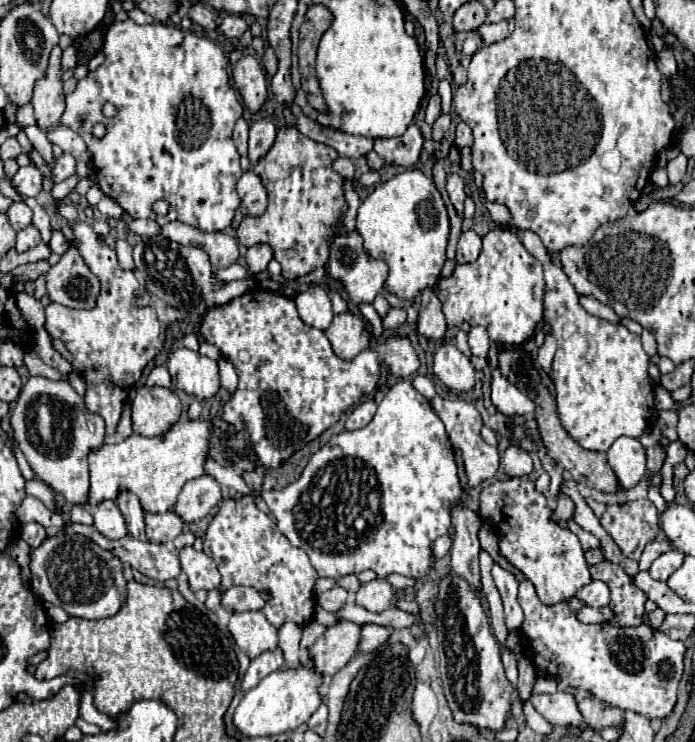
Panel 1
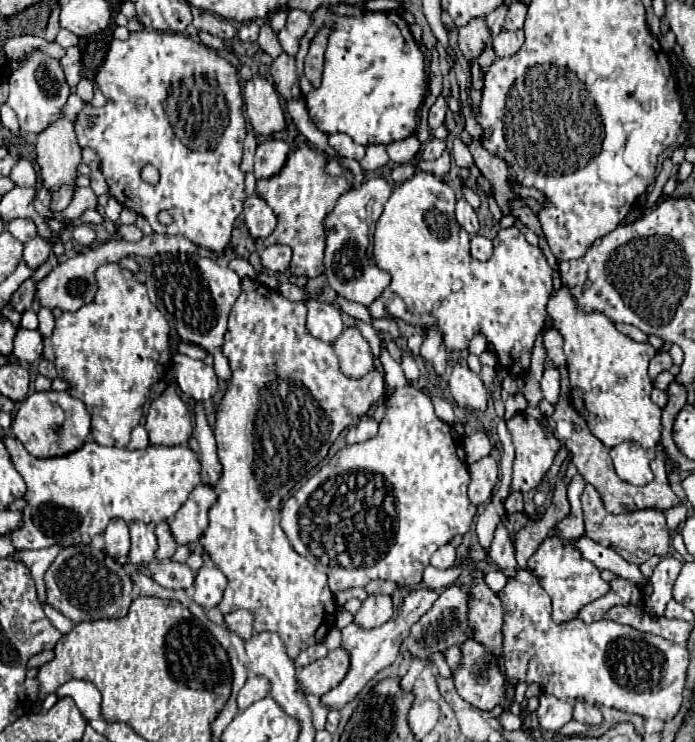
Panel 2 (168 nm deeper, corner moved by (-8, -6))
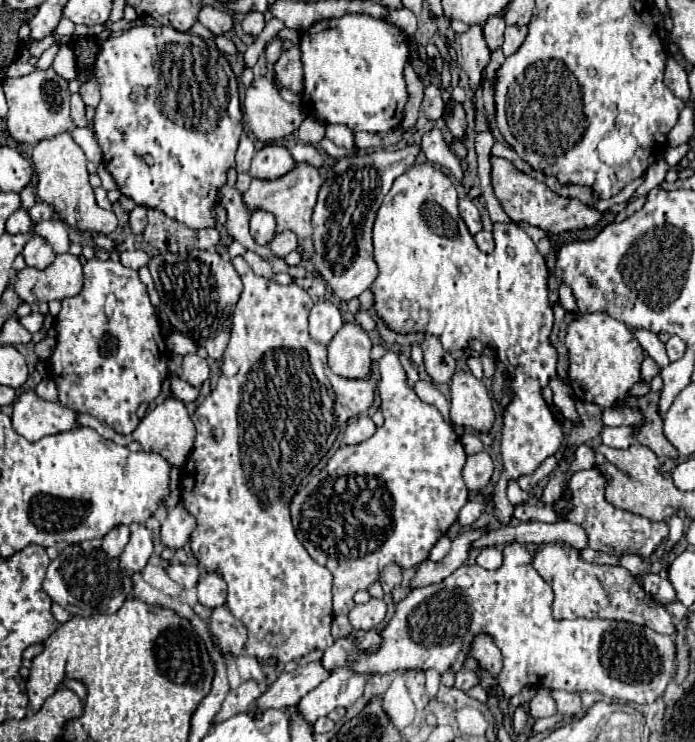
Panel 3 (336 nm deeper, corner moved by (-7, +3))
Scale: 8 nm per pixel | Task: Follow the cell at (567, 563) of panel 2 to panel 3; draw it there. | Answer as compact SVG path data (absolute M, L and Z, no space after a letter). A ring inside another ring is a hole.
M544 545L534 555L534 567L536 571L554 587L554 619L616 619L616 621L628 621L636 625L650 627L658 633L672 635L676 633L672 615L666 611L664 605L658 605L650 595L644 593L642 585L634 581L636 577L624 569L624 567L612 567L612 565L596 565L586 563L580 559L578 551L558 545ZM612 575L612 585L606 583L606 577Z

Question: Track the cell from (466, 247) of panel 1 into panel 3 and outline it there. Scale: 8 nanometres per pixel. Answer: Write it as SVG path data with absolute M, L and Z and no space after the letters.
M480 231L478 235L474 235L474 241L476 241L476 245L482 253L492 253L494 251L494 237L492 237L490 231Z

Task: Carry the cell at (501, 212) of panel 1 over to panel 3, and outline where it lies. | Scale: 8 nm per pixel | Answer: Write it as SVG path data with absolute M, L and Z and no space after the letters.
M586 313L578 321L572 321L568 325L566 347L570 353L568 375L574 397L604 407L602 421L608 427L634 427L642 423L642 415L638 411L622 405L614 407L614 403L618 399L624 399L628 395L628 389L640 381L640 363L644 359L644 351L632 331L622 321L612 319L608 313Z

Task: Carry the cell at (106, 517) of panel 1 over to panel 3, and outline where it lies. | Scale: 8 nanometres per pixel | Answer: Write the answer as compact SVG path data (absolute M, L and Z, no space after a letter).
M120 525L120 527L114 527L104 539L102 539L102 551L108 555L108 557L118 557L126 543L130 539L130 529L126 525Z

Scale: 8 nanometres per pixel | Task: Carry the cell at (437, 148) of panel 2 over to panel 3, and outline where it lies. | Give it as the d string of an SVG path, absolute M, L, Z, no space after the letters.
M408 145L404 149L394 151L372 151L372 155L350 155L334 163L334 167L326 173L324 187L318 191L318 203L314 207L312 225L314 225L314 267L316 271L326 279L332 293L338 295L342 301L350 301L358 297L362 291L366 291L376 275L378 265L372 259L372 225L378 213L378 207L384 199L384 195L390 191L396 177L400 177L416 159L420 153L418 145Z

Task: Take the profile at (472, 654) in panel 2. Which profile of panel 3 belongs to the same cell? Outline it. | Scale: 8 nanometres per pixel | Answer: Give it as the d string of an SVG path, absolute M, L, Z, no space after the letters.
M460 671L460 673L456 673L456 689L468 691L474 685L478 685L478 675L474 671Z

